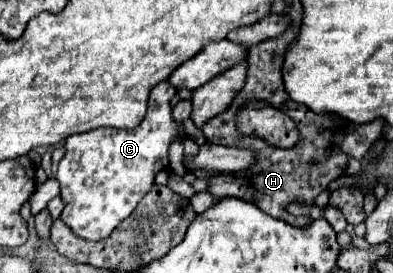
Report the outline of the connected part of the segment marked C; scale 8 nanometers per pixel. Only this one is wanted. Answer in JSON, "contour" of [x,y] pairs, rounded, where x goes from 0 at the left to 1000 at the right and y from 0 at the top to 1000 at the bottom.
{"contour":[[[412,297],[402,319],[387,326],[377,363],[377,414],[366,443],[346,473],[295,473],[295,465],[249,465],[219,487],[178,495],[168,509],[168,568],[158,575],[148,604],[142,656],[153,663],[153,714],[163,729],[163,773],[153,802],[198,861],[224,883],[254,883],[270,875],[356,744],[356,729],[397,678],[397,641],[433,604],[433,524],[478,509],[478,487],[463,451],[448,451],[438,436],[438,355],[448,348],[448,326]]]}

